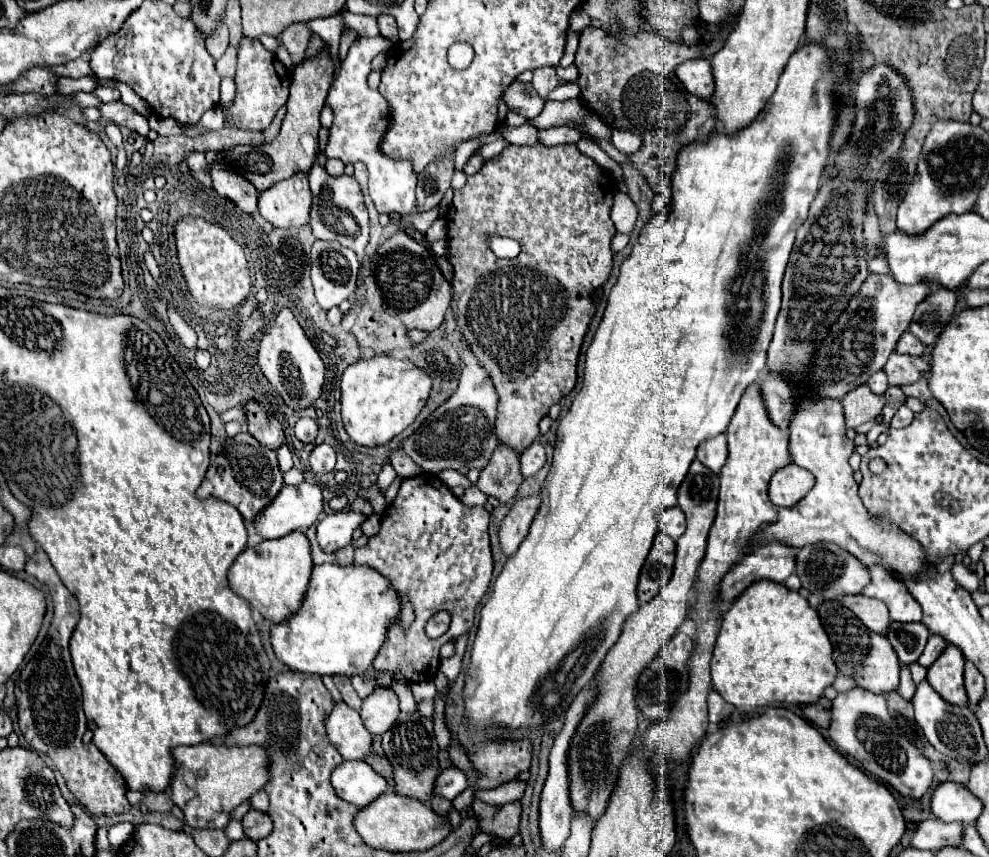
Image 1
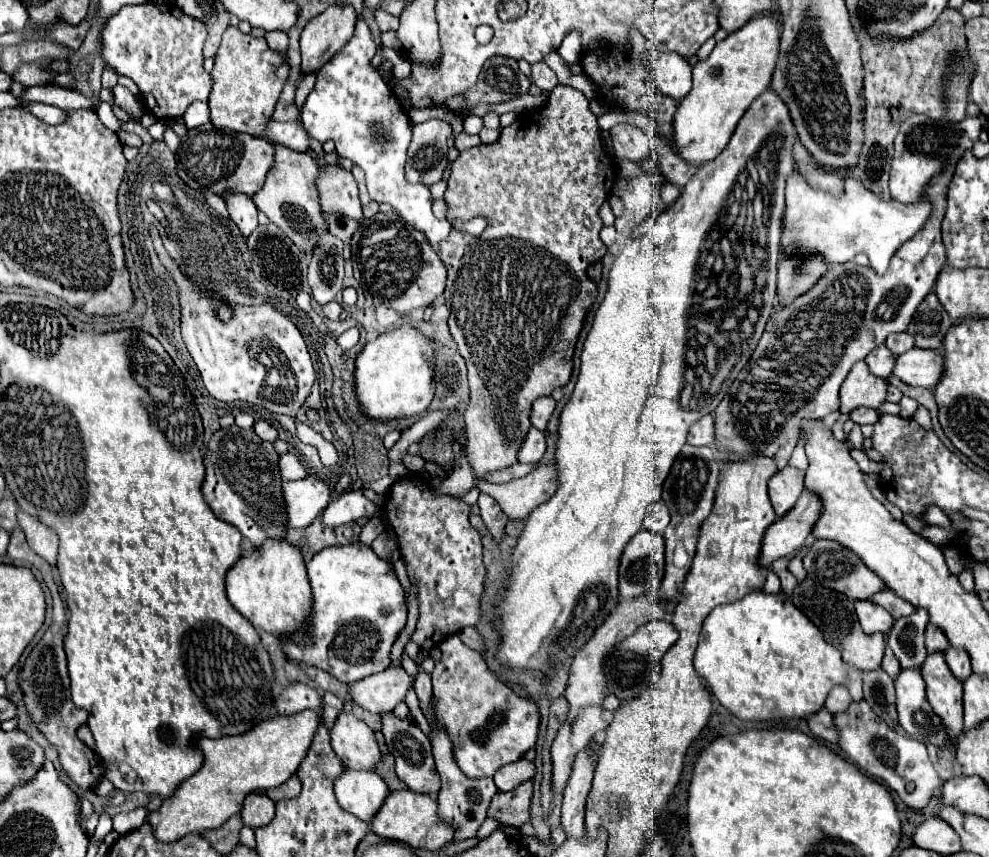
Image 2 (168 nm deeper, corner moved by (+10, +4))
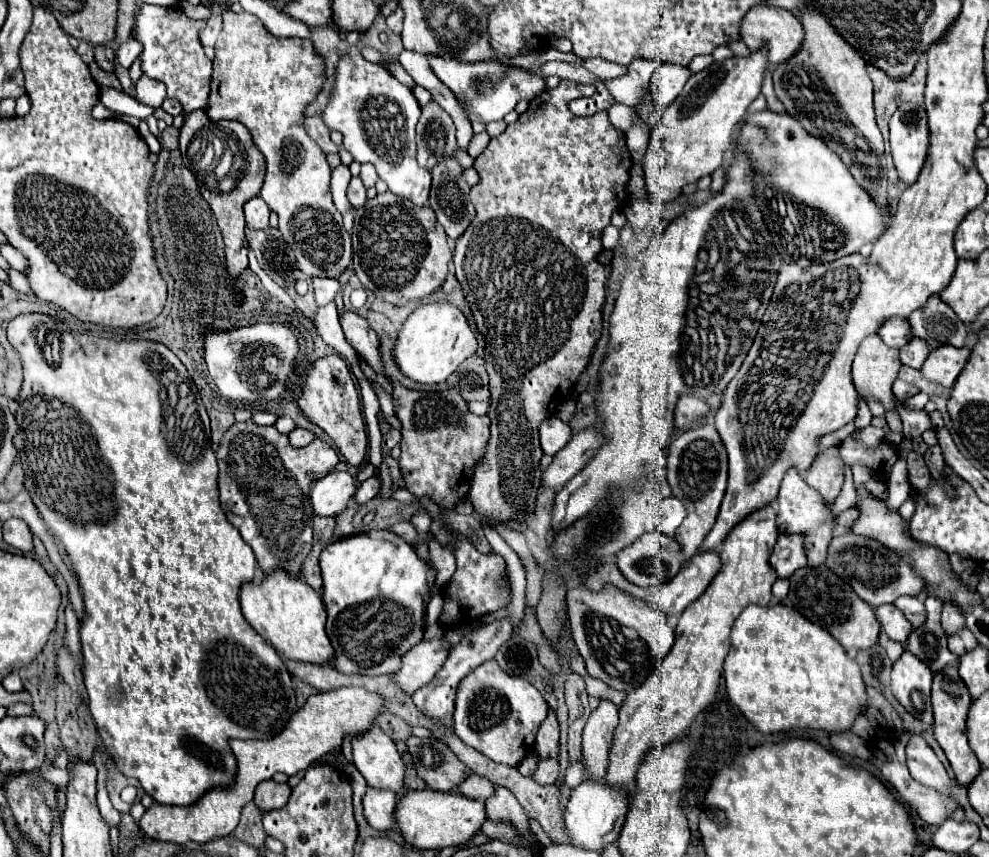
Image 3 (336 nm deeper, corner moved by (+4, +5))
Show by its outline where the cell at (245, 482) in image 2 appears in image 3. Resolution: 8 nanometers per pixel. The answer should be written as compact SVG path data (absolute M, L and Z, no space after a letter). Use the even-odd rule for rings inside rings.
M246 421L234 423L224 433L216 457L220 465L220 505L224 513L228 513L226 517L230 519L230 523L240 531L242 539L252 547L262 573L268 575L274 569L284 569L290 575L302 575L302 565L314 541L314 509L310 503L310 487L318 479L334 471L336 463L340 461L338 453L322 439L296 449L290 445L288 435L280 433L276 427L262 427ZM248 435L264 441L266 453L262 453L260 457L248 453L246 459L242 439ZM236 445L242 447L242 453L240 449L236 451Z

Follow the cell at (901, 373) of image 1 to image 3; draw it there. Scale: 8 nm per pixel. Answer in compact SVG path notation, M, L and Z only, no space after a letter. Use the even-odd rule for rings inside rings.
M952 345L932 349L926 363L922 365L922 375L932 383L952 387L958 375L962 373L970 353L972 353L970 345L964 345L960 349Z

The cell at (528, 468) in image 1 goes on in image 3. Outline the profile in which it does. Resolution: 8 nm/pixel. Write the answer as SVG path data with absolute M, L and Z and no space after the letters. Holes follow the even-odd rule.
M556 415L540 423L540 443L546 455L556 455L570 441L570 435L572 435L572 429Z

